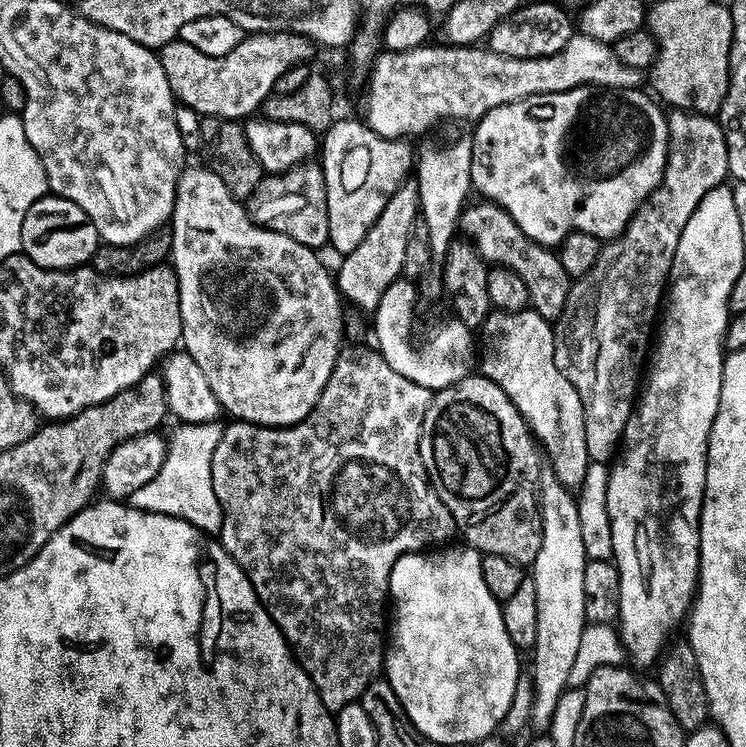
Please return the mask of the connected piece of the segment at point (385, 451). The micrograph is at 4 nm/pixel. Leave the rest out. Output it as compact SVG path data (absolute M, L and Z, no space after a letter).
M341 347L340 357L334 362L334 370L310 414L302 422L285 428L261 428L259 424L247 424L245 420L236 420L224 428L218 446L214 446L214 458L210 474L214 482L214 494L220 508L224 511L222 526L218 533L220 545L234 558L234 562L246 574L260 599L261 606L270 614L270 618L280 627L280 632L288 639L289 645L300 661L304 672L312 679L324 705L330 710L339 710L347 704L355 704L370 686L370 682L381 675L386 655L386 632L384 636L384 604L389 603L388 583L390 570L394 562L407 552L423 552L433 546L443 545L457 531L450 510L438 498L426 474L426 466L420 453L420 435L426 410L430 406L434 392L415 382L410 382L386 364L379 352L368 352L364 348Z

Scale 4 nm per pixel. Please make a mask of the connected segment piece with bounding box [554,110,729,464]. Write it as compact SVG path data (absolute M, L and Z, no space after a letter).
M687 110L669 111L667 113L667 118L668 138L670 143L668 145L668 161L664 167L664 173L660 179L660 184L654 189L652 195L647 196L644 203L636 209L628 227L625 228L615 240L607 241L607 243L601 247L598 258L594 262L594 266L590 266L590 270L587 274L585 276L577 276L571 281L564 313L554 324L557 345L559 345L563 351L565 348L565 350L572 355L573 364L572 368L570 367L570 379L578 390L578 398L582 398L582 406L584 407L584 425L586 426L586 450L588 451L589 461L597 464L608 464L609 461L617 455L618 449L621 447L624 439L624 431L628 425L628 420L633 414L634 405L637 403L638 389L642 384L642 373L645 371L646 361L650 356L650 341L654 336L654 325L657 323L658 313L661 311L662 301L665 299L668 282L672 275L672 263L674 262L674 254L678 250L678 238L682 238L682 230L686 230L686 222L690 222L690 214L694 214L698 202L702 202L702 198L707 192L721 187L721 185L729 179L726 138L724 137L724 131L720 129L719 119L711 116L700 116L696 112L689 112Z

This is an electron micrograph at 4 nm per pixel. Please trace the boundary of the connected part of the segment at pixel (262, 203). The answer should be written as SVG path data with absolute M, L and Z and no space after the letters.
M319 163L295 164L290 170L265 175L258 182L254 194L246 201L249 216L256 224L262 224L271 232L286 234L302 246L320 250L328 244L328 207L326 206L326 182L324 169Z

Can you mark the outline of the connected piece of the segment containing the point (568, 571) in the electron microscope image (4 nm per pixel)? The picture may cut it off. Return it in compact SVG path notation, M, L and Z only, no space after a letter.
M551 470L540 473L538 485L540 521L542 522L542 550L530 565L530 579L538 594L538 638L530 650L532 656L532 718L531 727L548 730L554 718L555 706L569 687L570 670L582 642L586 618L585 575L588 557L582 546L582 526L578 526L577 497L562 486Z

